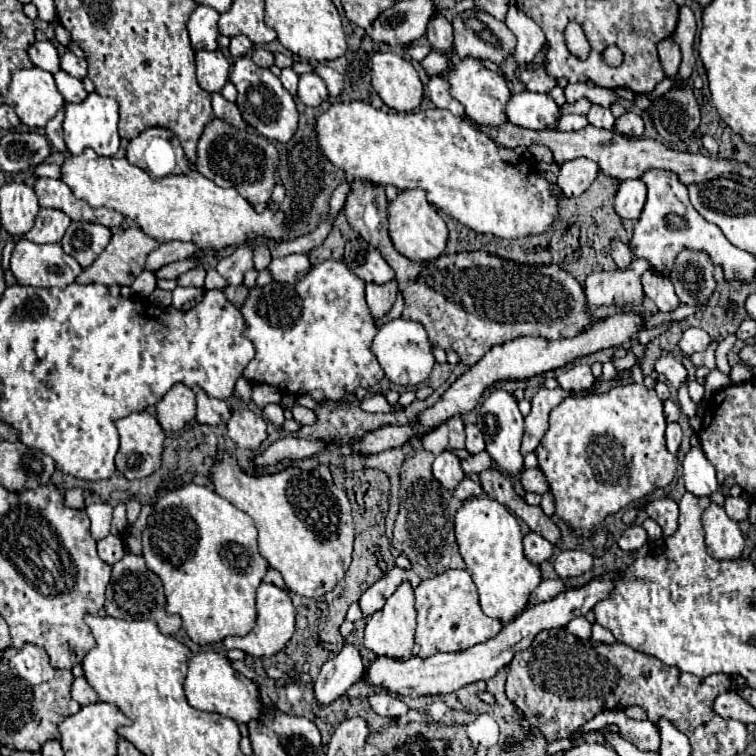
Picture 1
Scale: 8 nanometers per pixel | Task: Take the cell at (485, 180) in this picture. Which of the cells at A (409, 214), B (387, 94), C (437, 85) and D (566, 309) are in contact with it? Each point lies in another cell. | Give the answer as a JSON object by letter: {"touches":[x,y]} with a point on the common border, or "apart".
{"A":{"touches":[425,195]},"B":{"touches":[403,111]},"C":{"touches":[446,109]},"D":{"touches":[367,180]}}

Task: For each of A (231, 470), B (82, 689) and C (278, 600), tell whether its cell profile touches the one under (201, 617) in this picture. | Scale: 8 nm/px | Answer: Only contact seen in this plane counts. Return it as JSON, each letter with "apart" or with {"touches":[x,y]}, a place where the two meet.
{"A":{"touches":[248,516]},"B":"apart","C":{"touches":[254,621]}}

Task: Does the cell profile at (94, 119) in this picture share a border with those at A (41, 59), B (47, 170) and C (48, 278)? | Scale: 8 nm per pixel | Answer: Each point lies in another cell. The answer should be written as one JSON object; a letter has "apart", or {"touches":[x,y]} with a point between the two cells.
{"A":"apart","B":"apart","C":"apart"}

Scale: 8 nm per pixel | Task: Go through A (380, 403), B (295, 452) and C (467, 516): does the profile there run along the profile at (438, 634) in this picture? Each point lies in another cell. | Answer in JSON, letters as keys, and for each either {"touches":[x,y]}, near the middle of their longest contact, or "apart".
{"A":"apart","B":"apart","C":{"touches":[479,599]}}

